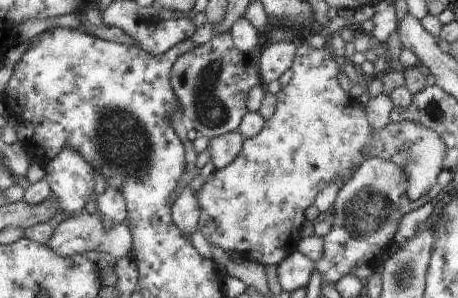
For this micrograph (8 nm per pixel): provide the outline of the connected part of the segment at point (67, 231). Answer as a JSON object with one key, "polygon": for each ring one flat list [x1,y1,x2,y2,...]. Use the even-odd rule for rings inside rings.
{"polygon":[[87,209,58,224,52,232,51,240,45,246,53,250,56,255,62,257,84,255,86,252,91,252,91,250,97,250,97,252,101,252,106,256,115,256,115,258,120,259,131,254,130,235,128,232,122,226,105,228,94,209]]}

